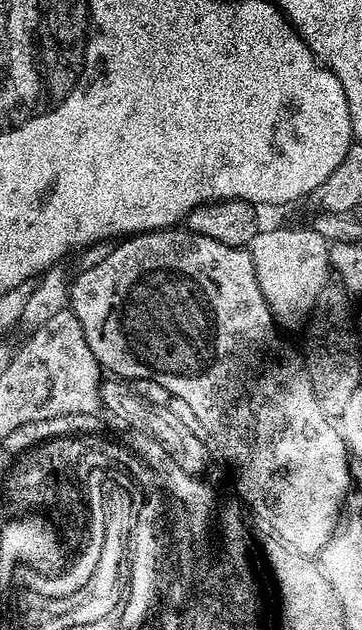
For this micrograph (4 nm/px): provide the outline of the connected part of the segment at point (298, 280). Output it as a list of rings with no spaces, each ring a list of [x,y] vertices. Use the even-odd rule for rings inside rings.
[[[277,227],[274,231],[258,230],[251,244],[255,273],[278,328],[306,326],[319,293],[331,279],[330,246],[328,239],[312,229],[296,231],[293,227]]]

